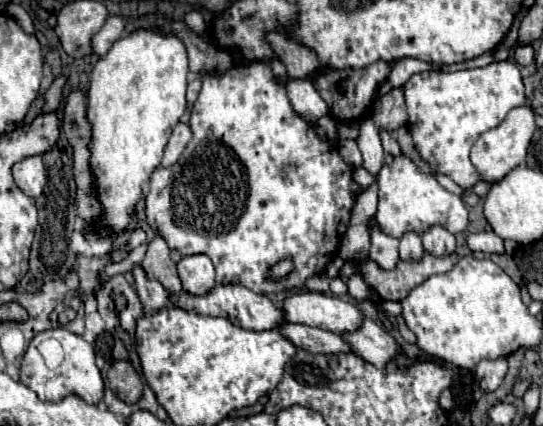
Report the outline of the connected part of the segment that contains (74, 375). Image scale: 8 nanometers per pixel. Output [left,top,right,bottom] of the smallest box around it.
[20,328,104,404]

